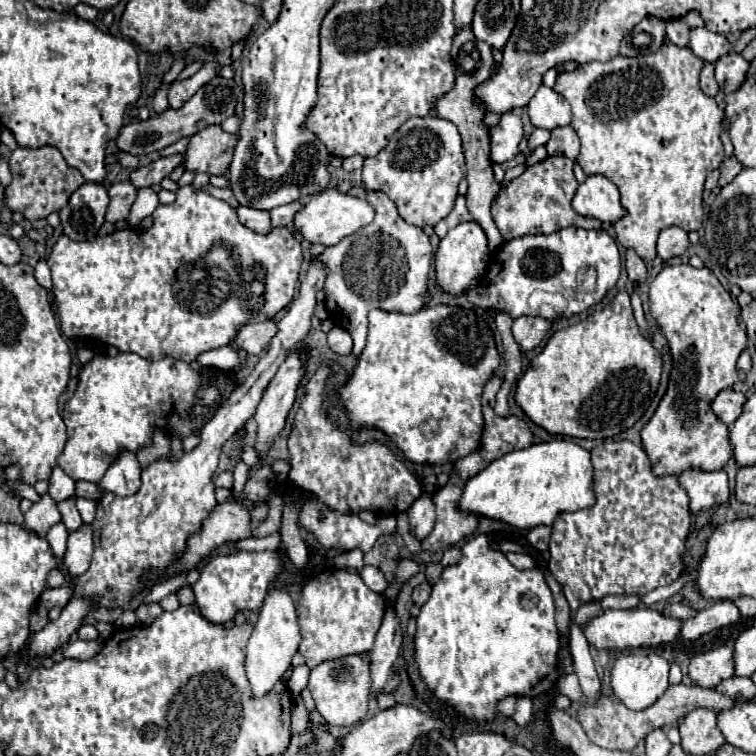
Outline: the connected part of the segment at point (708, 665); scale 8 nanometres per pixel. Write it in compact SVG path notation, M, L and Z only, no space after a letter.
M719 646L709 652L693 656L689 664L689 676L693 684L703 688L715 688L721 680L735 676L735 660L731 646Z

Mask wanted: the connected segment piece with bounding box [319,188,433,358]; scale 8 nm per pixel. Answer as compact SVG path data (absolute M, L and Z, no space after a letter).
M353 188L349 194L365 198L377 212L375 220L369 226L357 230L353 236L343 238L339 244L325 248L325 252L319 254L319 260L323 260L329 268L329 276L327 276L327 282L323 288L327 294L325 304L327 304L329 318L333 320L333 324L345 328L353 336L353 356L357 358L365 346L367 314L371 310L379 308L379 310L387 310L387 312L413 314L427 306L427 302L431 300L427 278L429 278L433 250L431 250L431 242L425 236L425 232L413 224L407 224L403 218L399 218L395 202L391 202L383 192L365 192L363 188Z

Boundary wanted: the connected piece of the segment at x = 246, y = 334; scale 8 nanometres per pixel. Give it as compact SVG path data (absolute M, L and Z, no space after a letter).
M263 320L257 324L245 326L235 338L235 344L243 346L249 354L261 354L269 346L275 334L277 334L277 324L273 320Z

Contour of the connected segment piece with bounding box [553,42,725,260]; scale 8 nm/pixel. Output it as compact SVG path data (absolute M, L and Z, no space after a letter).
M665 42L655 54L649 56L617 56L609 62L581 64L573 72L561 72L553 86L553 90L575 110L575 132L581 138L581 154L577 156L577 164L587 176L603 174L619 188L621 206L627 214L619 218L613 228L619 244L633 248L643 260L653 260L657 256L655 242L661 230L681 226L687 232L697 232L701 228L701 194L705 176L719 168L725 158L723 144L719 140L723 110L719 110L715 100L705 96L699 88L699 72L703 66L705 62L689 48Z

